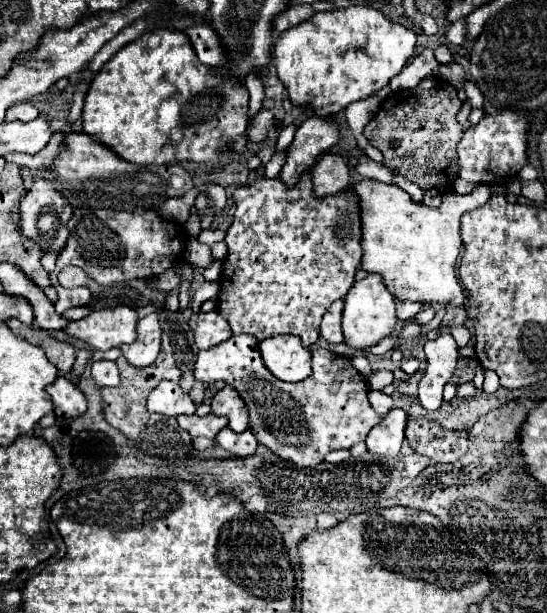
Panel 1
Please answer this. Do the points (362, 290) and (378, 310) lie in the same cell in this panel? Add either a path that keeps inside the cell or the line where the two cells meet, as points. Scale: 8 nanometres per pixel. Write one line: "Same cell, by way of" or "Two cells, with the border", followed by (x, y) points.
Same cell, by way of (376, 310)

